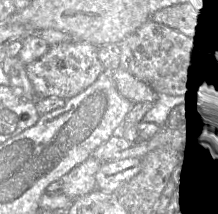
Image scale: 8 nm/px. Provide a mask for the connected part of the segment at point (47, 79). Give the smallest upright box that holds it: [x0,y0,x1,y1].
[25,41,104,100]

